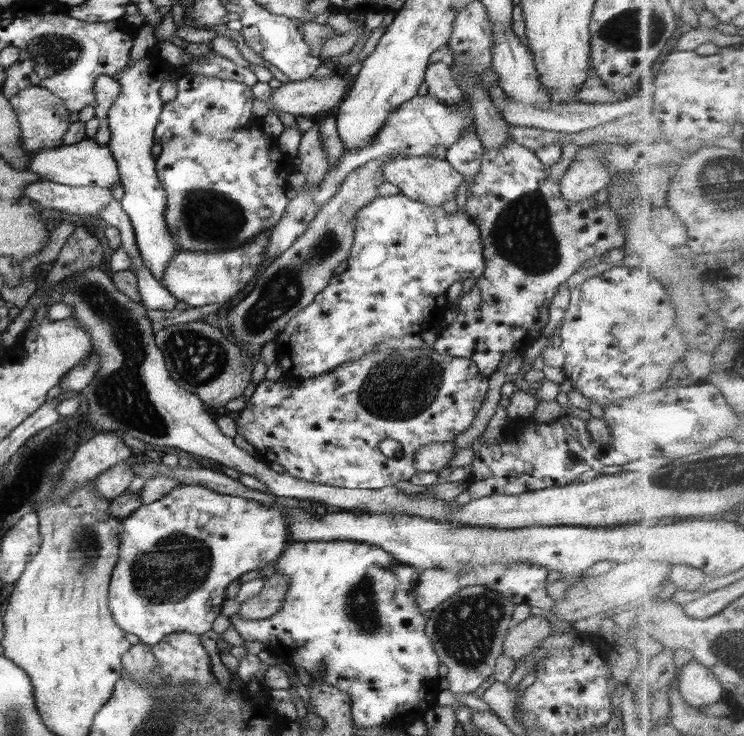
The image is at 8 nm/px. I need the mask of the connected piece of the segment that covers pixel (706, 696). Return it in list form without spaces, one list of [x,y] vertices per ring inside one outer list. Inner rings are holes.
[[[696,658],[682,670],[680,688],[684,698],[695,707],[710,706],[728,699],[715,672]]]

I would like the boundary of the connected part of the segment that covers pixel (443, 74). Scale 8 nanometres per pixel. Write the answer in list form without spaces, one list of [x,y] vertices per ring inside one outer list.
[[[443,60],[429,64],[425,70],[425,81],[428,84],[427,94],[442,100],[446,106],[462,106],[464,97],[459,84],[452,75],[449,61]]]

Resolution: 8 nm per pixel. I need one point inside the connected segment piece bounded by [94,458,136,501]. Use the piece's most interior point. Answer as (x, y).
(113, 482)

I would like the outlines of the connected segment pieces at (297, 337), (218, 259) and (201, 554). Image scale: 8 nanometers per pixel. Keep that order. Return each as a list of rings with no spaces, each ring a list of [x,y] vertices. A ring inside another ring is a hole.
[[[402,194],[379,196],[370,201],[368,208],[356,211],[354,226],[354,242],[346,271],[334,275],[314,302],[293,316],[273,340],[277,348],[276,360],[284,376],[298,381],[317,377],[378,350],[376,346],[378,348],[387,339],[438,329],[450,307],[446,296],[448,287],[460,280],[478,278],[486,264],[480,229],[460,208],[447,213],[442,206],[428,206]]]
[[[266,230],[258,234],[252,242],[242,244],[234,250],[220,250],[220,252],[192,252],[192,250],[178,251],[166,265],[164,281],[161,283],[177,298],[178,301],[186,302],[190,307],[204,306],[205,304],[224,304],[236,297],[236,294],[248,286],[248,282],[254,280],[255,274],[259,274],[258,265],[264,257],[264,247],[268,243],[272,230]]]
[[[178,484],[160,500],[140,505],[121,519],[119,557],[108,586],[112,618],[125,633],[136,634],[141,643],[150,646],[173,632],[204,634],[221,614],[230,582],[252,570],[266,571],[290,542],[283,520],[276,508],[187,484]]]

